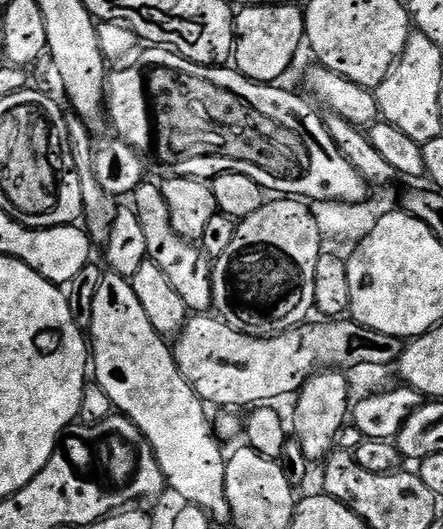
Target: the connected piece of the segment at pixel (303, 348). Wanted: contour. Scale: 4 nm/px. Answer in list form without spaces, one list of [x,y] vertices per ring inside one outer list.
[[[192,314],[189,315],[188,320],[184,323],[183,328],[180,329],[178,335],[174,340],[174,355],[176,358],[176,365],[178,370],[182,374],[182,378],[186,378],[186,382],[191,386],[195,392],[204,401],[205,405],[213,406],[217,404],[220,410],[240,410],[236,408],[244,408],[243,410],[251,409],[253,406],[264,406],[269,402],[276,402],[279,396],[289,396],[289,398],[295,397],[300,391],[300,387],[308,381],[308,377],[316,375],[321,370],[349,370],[348,368],[364,368],[367,364],[373,364],[374,367],[380,368],[383,364],[395,365],[399,361],[400,355],[404,353],[405,341],[399,340],[396,336],[390,334],[378,334],[374,330],[364,328],[361,324],[357,324],[355,320],[351,318],[332,318],[327,322],[320,322],[324,324],[312,324],[313,322],[305,322],[296,328],[291,328],[285,332],[279,332],[277,336],[247,336],[242,334],[238,330],[234,330],[224,320],[221,320],[219,316],[215,314]]]

